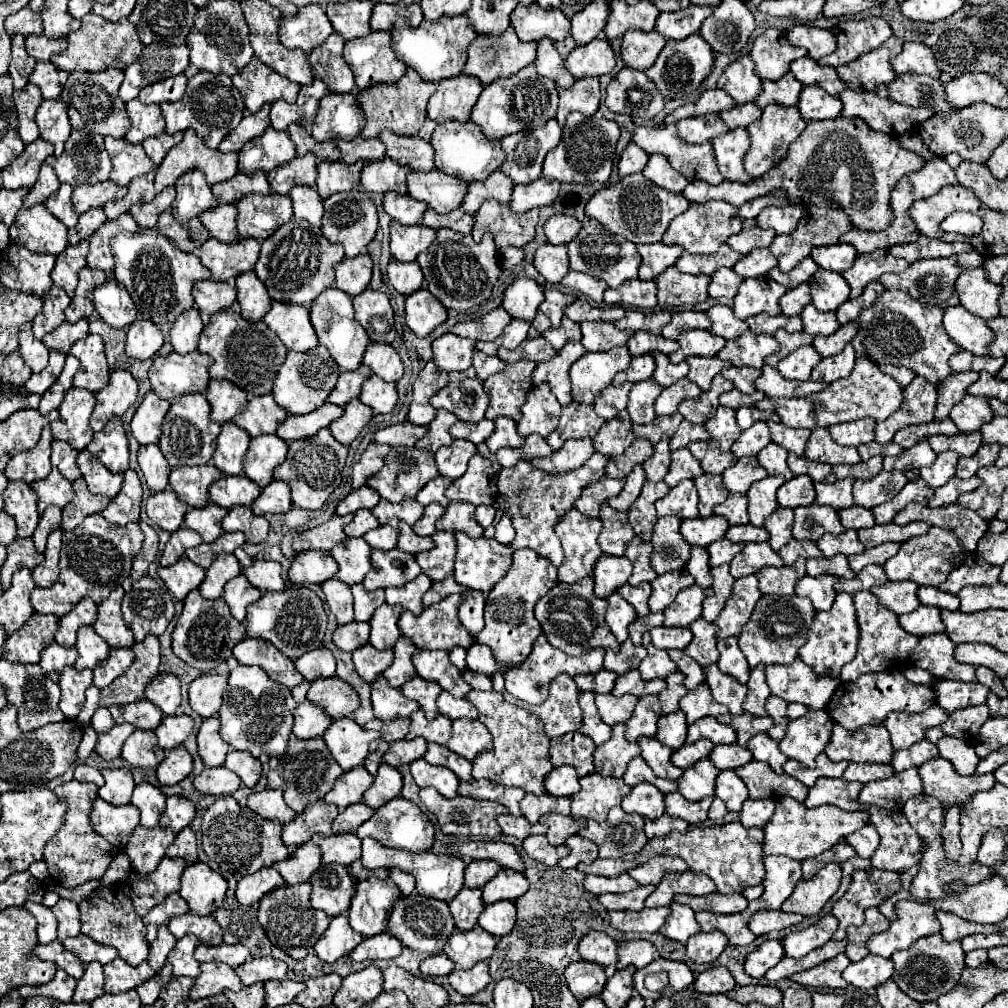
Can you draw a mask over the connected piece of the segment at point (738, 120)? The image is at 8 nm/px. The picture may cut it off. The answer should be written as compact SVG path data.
M747 102L747 104L737 104L731 110L723 110L721 118L729 128L739 128L739 126L749 126L751 122L757 122L761 118L761 110L753 102Z

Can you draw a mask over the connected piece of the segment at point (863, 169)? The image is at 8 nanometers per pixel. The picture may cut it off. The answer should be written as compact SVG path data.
M831 118L811 120L803 134L789 146L787 156L773 166L767 174L753 182L731 182L723 180L717 186L705 182L689 182L683 194L695 202L727 200L733 206L749 202L749 198L767 196L783 190L791 204L831 204L839 206L859 230L883 230L891 220L893 212L889 206L891 188L909 172L921 170L925 160L903 148L897 136L871 130L861 118Z

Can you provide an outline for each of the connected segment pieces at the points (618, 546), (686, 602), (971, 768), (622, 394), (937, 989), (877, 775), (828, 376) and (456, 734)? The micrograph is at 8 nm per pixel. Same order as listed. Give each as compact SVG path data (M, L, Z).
M603 502L601 512L599 512L599 520L603 524L599 540L597 540L601 550L611 556L623 556L625 544L635 536L633 528L629 526L627 514L613 510L607 502Z
M697 584L681 590L675 598L675 602L663 612L665 614L665 626L689 626L693 620L701 616L701 604L705 596L709 596L711 590L699 588Z
M945 736L937 742L937 748L939 748L939 756L949 760L959 776L971 776L975 772L979 758L977 758L975 750L965 740Z
M625 382L623 386L607 386L601 390L599 396L593 400L593 410L603 416L605 420L611 420L617 416L617 412L625 410L627 406L627 394L631 390L631 382Z
M941 934L919 938L911 948L895 952L891 960L895 964L893 982L917 1002L937 1000L939 996L953 990L957 986L957 978L965 968L965 952L961 948L961 942L945 942Z
M853 762L847 766L843 780L847 782L873 782L873 780L883 780L883 778L891 778L895 774L895 770L889 764L869 764L869 762Z
M849 344L839 354L823 358L823 362L813 368L811 380L819 380L819 382L829 384L829 382L847 378L853 370L853 364L855 364L855 348Z
M453 720L447 748L455 754L473 760L481 750L491 746L491 734L479 720Z

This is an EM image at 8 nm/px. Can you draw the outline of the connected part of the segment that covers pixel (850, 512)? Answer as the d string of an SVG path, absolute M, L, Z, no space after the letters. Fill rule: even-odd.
M851 506L851 508L845 508L845 510L839 510L839 520L847 530L871 528L875 524L871 510L863 508L863 506Z

